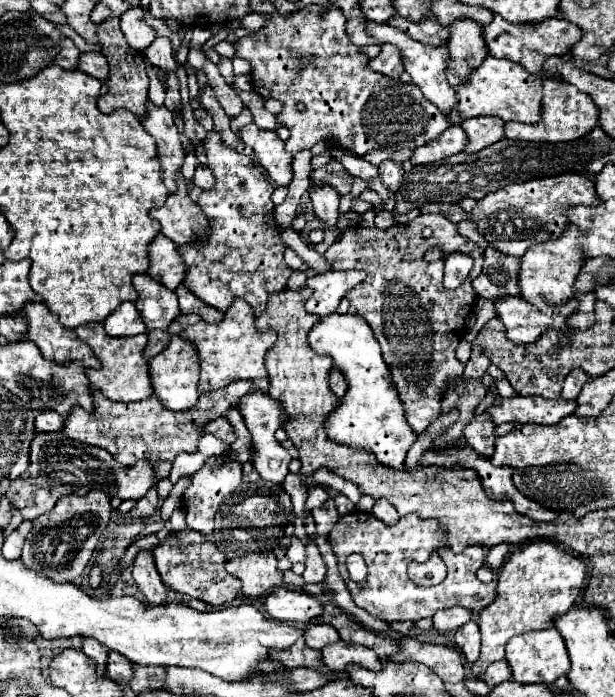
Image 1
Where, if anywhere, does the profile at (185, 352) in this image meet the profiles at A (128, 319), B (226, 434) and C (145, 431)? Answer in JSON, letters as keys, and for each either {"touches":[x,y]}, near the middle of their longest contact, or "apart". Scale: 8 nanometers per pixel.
{"A":"apart","B":"apart","C":{"touches":[174,410]}}

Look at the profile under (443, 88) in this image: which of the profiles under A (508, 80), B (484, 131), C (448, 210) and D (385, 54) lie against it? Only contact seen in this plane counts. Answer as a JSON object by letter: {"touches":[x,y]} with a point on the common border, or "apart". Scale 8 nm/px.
{"A":{"touches":[454,102]},"B":"apart","C":"apart","D":{"touches":[399,52]}}

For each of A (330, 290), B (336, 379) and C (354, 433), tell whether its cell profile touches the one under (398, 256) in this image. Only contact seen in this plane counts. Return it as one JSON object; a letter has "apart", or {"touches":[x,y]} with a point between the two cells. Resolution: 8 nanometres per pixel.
{"A":{"touches":[352,269]},"B":"apart","C":{"touches":[389,372]}}

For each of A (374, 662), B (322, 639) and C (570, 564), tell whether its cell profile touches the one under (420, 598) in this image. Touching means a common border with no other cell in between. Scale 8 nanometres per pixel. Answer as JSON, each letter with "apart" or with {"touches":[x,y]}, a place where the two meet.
{"A":"apart","B":"apart","C":{"touches":[491,602]}}

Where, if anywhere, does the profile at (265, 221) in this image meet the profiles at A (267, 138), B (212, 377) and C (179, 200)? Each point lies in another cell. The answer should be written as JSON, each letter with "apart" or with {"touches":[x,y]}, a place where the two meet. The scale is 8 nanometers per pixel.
{"A":{"touches":[264,170]},"B":{"touches":[245,300]},"C":{"touches":[201,212]}}

